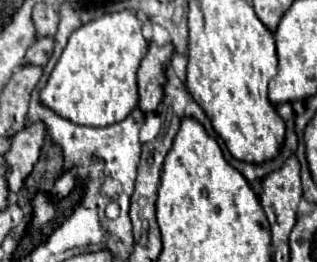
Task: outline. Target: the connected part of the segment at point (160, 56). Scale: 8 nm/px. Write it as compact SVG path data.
M172 42L164 46L150 46L146 58L138 70L138 96L144 112L154 112L164 98L164 64L170 64L174 56Z

